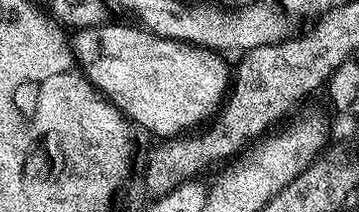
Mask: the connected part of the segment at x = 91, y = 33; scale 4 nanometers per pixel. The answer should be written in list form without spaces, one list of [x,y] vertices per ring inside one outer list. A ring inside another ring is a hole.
[[[109,22],[98,28],[79,29],[71,37],[76,61],[88,80],[121,109],[133,125],[141,124],[146,131],[153,132],[156,138],[175,138],[188,134],[211,121],[220,111],[230,88],[230,64],[228,68],[227,62],[223,60],[225,57],[219,51],[156,36],[143,26],[135,27]]]

